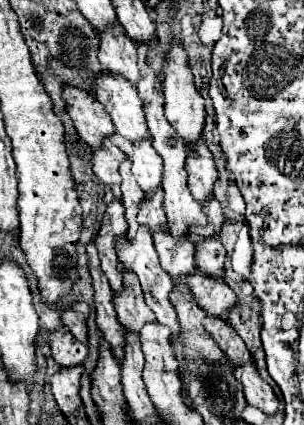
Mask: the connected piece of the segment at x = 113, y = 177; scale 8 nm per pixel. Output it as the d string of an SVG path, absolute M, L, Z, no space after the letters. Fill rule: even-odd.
M107 138L101 150L93 152L93 172L105 186L121 184L119 166L125 160L125 154Z

